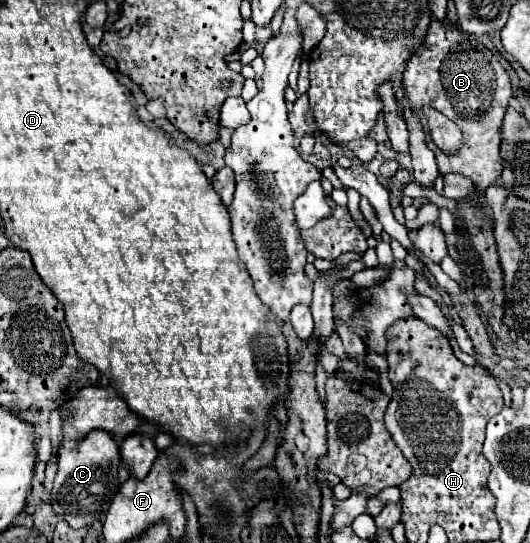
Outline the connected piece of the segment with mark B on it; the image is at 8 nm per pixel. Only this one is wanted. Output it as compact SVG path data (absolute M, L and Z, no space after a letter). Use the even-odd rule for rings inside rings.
M432 20L422 46L410 58L408 70L404 70L402 82L404 82L406 94L412 102L416 102L420 106L436 108L438 112L448 116L464 134L464 140L462 140L458 154L444 154L432 142L428 142L428 146L436 154L440 174L450 174L450 172L464 174L474 182L474 186L480 192L484 192L488 186L492 186L492 182L498 182L498 178L502 174L502 160L498 154L498 150L500 150L500 126L502 126L502 118L504 118L508 100L512 98L510 78L508 78L506 70L502 68L502 64L498 62L498 58L482 42L478 42L476 36L468 36L468 34L460 32L456 24Z

